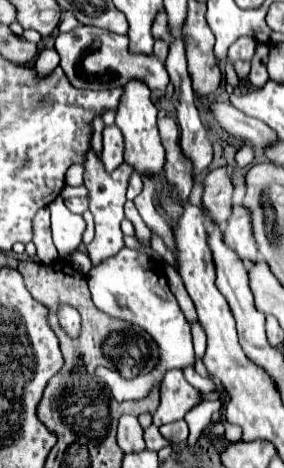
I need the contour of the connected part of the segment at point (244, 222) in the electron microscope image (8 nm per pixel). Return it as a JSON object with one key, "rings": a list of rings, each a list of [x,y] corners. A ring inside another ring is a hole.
{"rings":[[[243,205],[233,207],[233,213],[227,221],[227,227],[223,229],[223,237],[225,237],[225,243],[231,249],[235,249],[243,261],[257,259],[257,241],[253,237],[251,217]]]}

